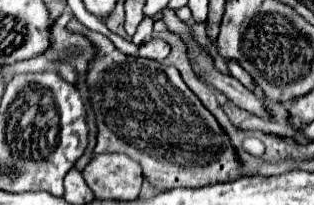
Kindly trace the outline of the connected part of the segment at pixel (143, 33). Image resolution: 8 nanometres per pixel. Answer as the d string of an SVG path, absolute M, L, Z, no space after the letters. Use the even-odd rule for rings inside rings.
M144 17L136 35L132 37L132 43L134 45L140 45L140 43L146 43L148 39L152 39L152 17Z

